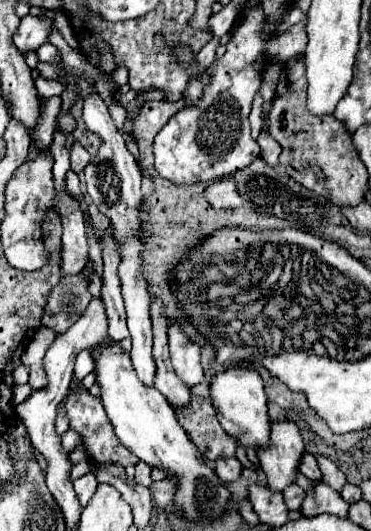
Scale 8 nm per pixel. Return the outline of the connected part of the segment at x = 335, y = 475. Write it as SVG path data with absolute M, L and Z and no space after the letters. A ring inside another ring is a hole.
M315 456L317 458L317 464L321 466L321 474L323 474L323 482L325 484L329 484L331 488L335 488L335 490L341 490L343 488L343 484L347 482L345 480L345 474L329 460L329 458L325 458L325 456Z

